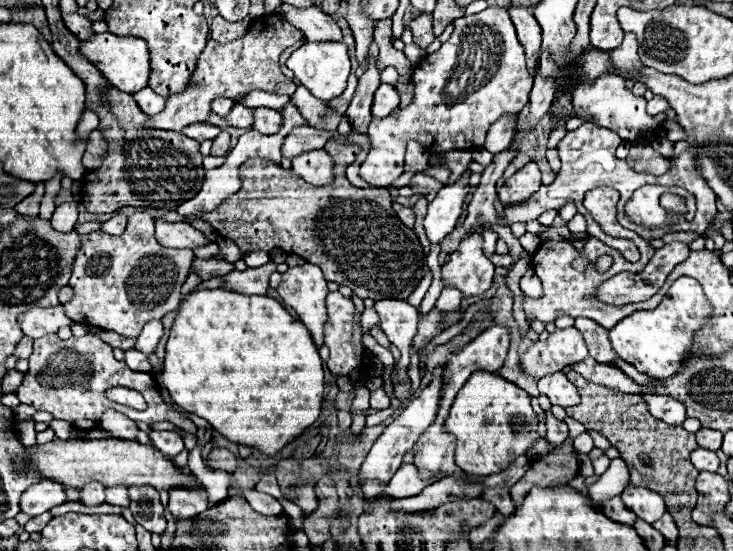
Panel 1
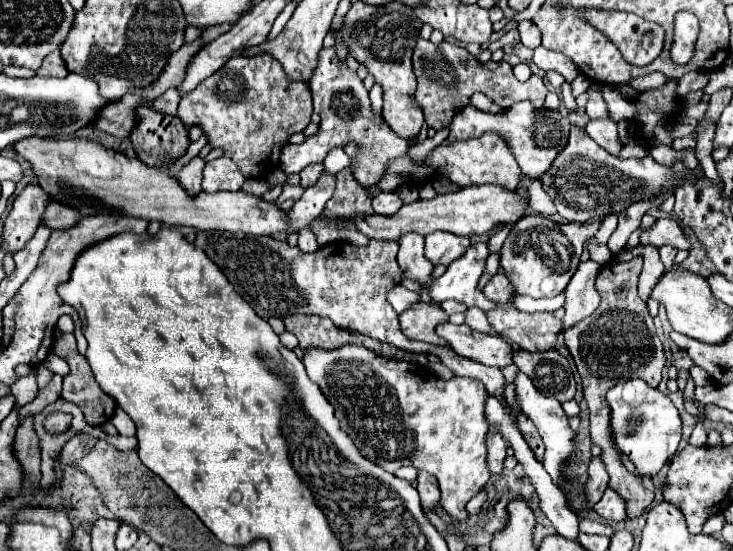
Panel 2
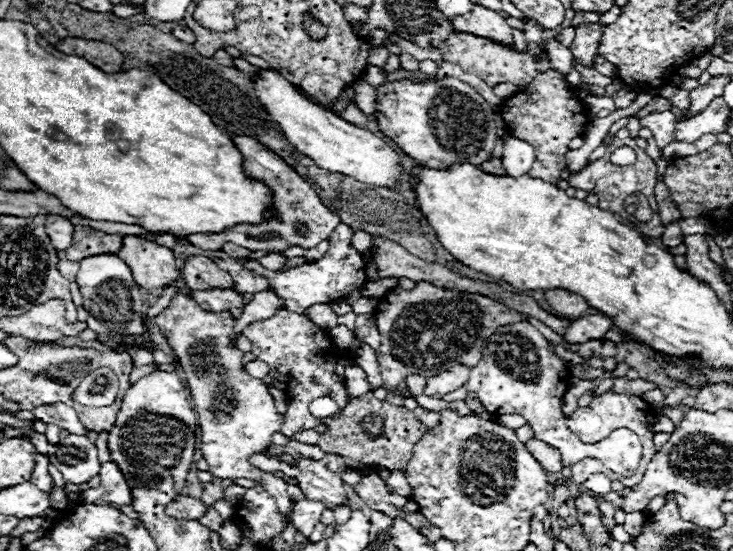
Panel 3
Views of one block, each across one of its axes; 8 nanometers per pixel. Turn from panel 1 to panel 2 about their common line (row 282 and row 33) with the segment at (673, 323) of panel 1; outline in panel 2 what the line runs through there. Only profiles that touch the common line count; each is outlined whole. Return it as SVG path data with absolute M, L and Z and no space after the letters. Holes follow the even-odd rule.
M682 10L676 14L674 18L674 40L672 40L672 48L670 48L670 58L676 64L686 64L690 62L692 54L694 54L694 46L698 40L698 18L688 12Z

